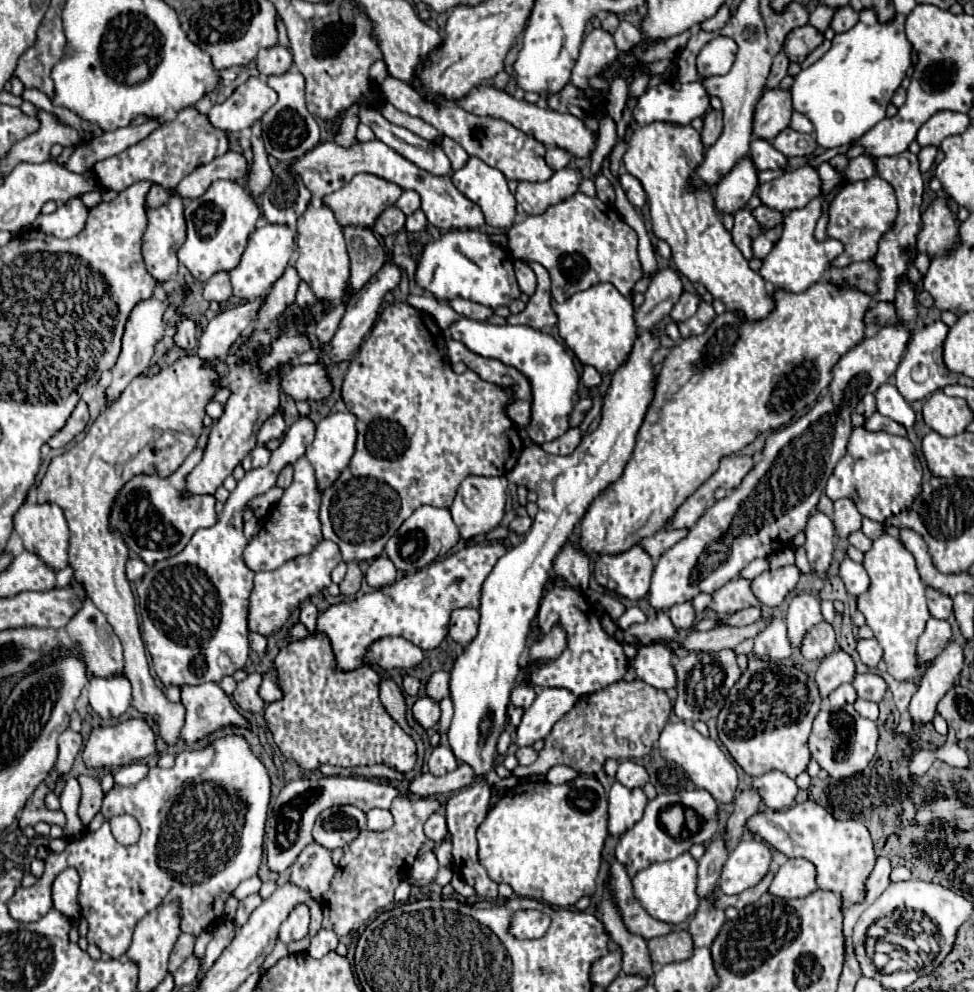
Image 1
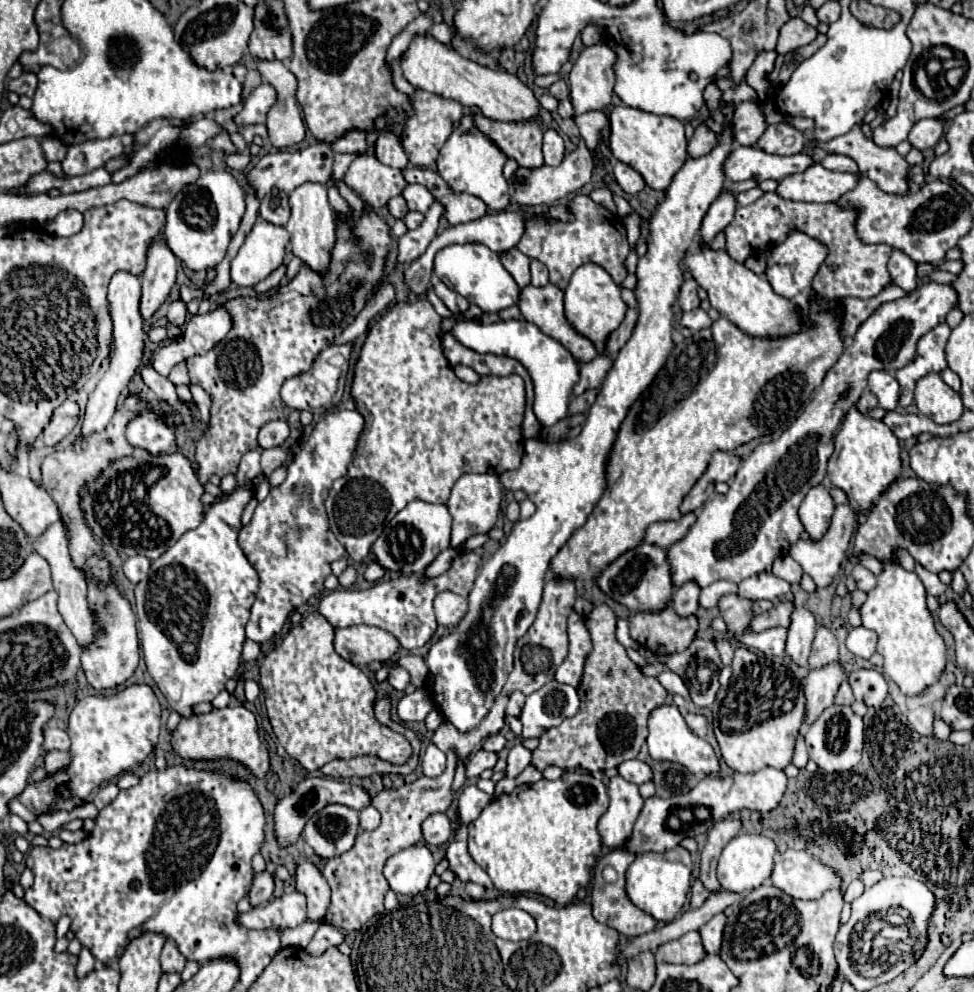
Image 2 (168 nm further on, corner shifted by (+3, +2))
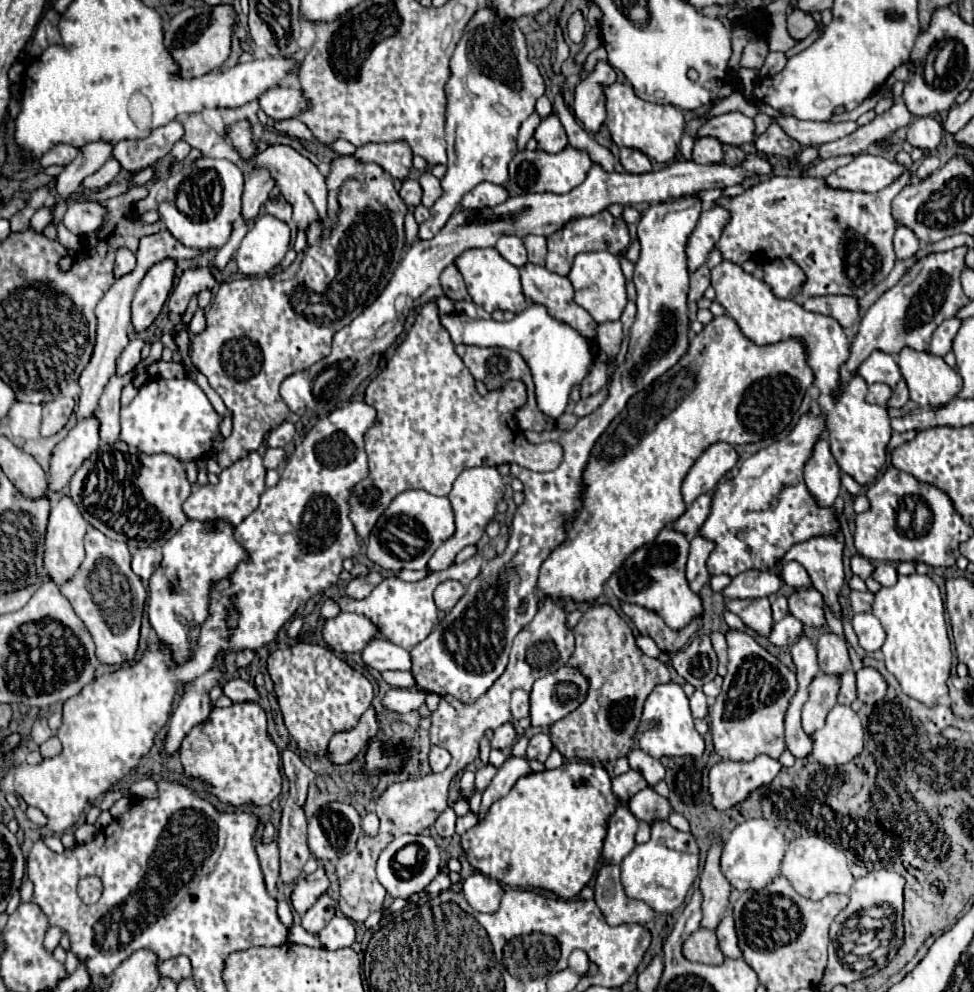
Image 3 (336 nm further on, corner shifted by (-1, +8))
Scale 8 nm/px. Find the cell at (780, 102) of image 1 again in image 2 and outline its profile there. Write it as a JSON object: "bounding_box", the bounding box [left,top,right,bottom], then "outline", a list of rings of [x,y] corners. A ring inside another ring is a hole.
{"bounding_box":[735,102,767,146],"outline":[[[741,102],[735,106],[735,140],[753,146],[765,134],[767,120],[759,102]]]}

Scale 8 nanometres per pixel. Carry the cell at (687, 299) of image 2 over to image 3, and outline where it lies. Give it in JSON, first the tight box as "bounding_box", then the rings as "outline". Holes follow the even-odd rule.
{"bounding_box":[689,264,709,300],"outline":[[[703,264],[701,268],[697,268],[691,276],[691,290],[689,290],[689,300],[699,300],[703,296],[703,292],[709,288],[709,268]]]}

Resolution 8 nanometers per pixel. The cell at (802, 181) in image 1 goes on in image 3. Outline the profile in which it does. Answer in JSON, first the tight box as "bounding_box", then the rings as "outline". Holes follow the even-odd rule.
{"bounding_box":[825,154,907,192],"outline":[[[857,154],[847,166],[831,172],[825,180],[829,186],[841,190],[859,190],[859,192],[879,192],[891,182],[895,182],[907,168],[899,162],[891,162],[883,156]]]}

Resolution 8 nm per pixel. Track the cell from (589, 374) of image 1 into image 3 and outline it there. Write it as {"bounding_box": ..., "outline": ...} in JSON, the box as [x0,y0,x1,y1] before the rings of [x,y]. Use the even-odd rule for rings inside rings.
{"bounding_box":[519,262,597,340],"outline":[[[531,262],[523,264],[519,272],[523,292],[529,302],[543,302],[555,318],[567,322],[591,340],[597,338],[597,322],[587,314],[585,308],[575,304],[573,286],[565,276],[549,272],[545,266],[537,266]]]}

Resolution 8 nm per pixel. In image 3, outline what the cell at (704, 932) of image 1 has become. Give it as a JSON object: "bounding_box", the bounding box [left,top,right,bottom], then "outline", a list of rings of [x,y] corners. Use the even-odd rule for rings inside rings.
{"bounding_box":[715,912,743,958],"outline":[[[729,912],[721,920],[721,924],[717,926],[715,932],[717,932],[719,946],[727,958],[743,958],[743,952],[741,952],[739,940],[737,940],[737,932],[735,932],[735,924],[733,924],[733,916]]]}

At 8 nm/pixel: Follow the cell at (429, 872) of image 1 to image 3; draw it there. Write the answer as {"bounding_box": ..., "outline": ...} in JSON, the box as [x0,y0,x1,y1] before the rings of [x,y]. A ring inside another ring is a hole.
{"bounding_box":[377,834,441,898],"outline":[[[405,834],[405,836],[399,836],[395,838],[379,856],[377,860],[377,880],[381,882],[381,886],[387,890],[387,894],[391,894],[393,898],[407,898],[419,890],[423,890],[437,874],[439,874],[439,862],[441,862],[441,856],[439,856],[439,848],[435,844],[435,840],[427,834]],[[415,842],[419,846],[419,854],[417,854],[417,864],[411,866],[411,868],[405,868],[401,866],[397,860],[395,860],[395,854],[397,850],[401,850],[403,846]]]}

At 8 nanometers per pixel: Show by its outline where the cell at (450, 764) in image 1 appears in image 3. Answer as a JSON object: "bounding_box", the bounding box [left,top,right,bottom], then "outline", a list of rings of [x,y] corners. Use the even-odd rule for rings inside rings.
{"bounding_box":[429,746,451,772],"outline":[[[431,746],[431,752],[429,752],[429,764],[433,768],[433,772],[443,772],[451,762],[451,754],[445,750],[445,748],[439,748],[439,746]]]}

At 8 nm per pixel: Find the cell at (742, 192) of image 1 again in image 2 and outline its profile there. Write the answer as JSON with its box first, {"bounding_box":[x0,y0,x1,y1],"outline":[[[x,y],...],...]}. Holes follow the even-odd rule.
{"bounding_box":[701,190,737,244],"outline":[[[723,190],[719,194],[719,198],[709,206],[707,216],[703,218],[703,226],[701,226],[701,240],[703,244],[709,244],[717,232],[721,232],[735,214],[737,208],[737,196],[731,194],[729,190]]]}

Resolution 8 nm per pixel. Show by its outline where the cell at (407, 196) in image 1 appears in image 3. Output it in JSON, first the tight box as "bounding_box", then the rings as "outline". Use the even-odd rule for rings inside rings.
{"bounding_box":[419,172,443,208],"outline":[[[423,172],[421,178],[419,178],[419,184],[423,188],[423,202],[421,204],[427,206],[427,208],[431,208],[437,202],[437,198],[443,194],[441,180],[435,178],[431,172]]]}

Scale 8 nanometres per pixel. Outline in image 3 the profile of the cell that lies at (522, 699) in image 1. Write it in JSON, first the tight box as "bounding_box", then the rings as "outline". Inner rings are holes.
{"bounding_box":[511,690,529,720],"outline":[[[515,690],[511,696],[511,712],[513,720],[521,720],[529,716],[529,694],[525,690]]]}

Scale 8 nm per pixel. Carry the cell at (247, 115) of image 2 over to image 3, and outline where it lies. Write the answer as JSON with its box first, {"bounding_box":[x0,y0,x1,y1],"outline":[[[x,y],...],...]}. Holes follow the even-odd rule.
{"bounding_box":[259,86,311,120],"outline":[[[277,86],[259,98],[259,106],[273,120],[287,120],[309,110],[311,102],[305,98],[301,88]]]}

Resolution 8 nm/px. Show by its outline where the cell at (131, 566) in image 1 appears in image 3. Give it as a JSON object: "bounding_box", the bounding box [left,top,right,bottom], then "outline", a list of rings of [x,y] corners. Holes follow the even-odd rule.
{"bounding_box":[133,548,161,580],"outline":[[[141,548],[135,556],[133,556],[133,572],[139,574],[143,580],[149,580],[149,576],[153,574],[153,570],[159,566],[161,562],[161,552],[155,548]]]}

